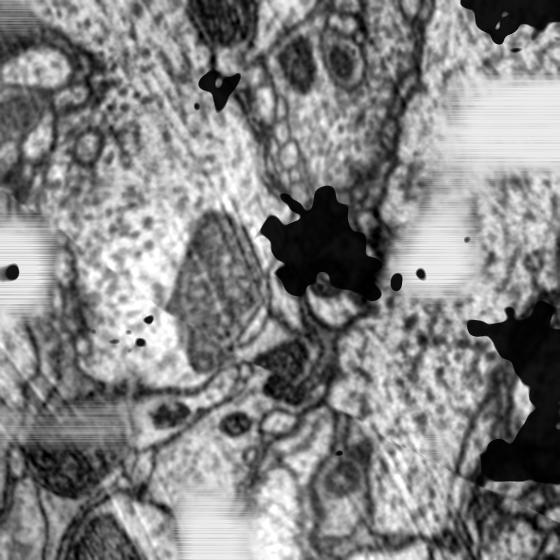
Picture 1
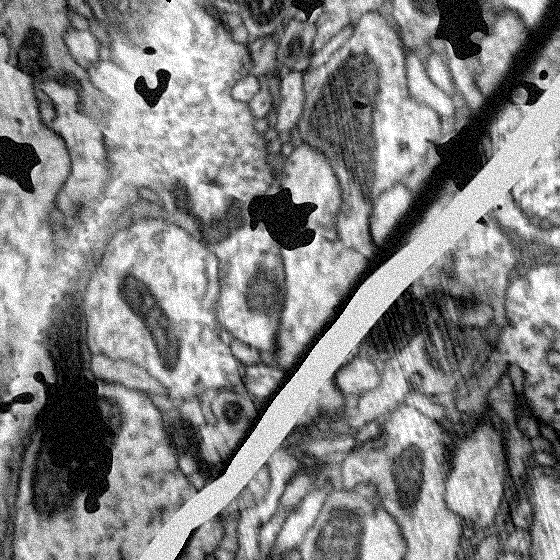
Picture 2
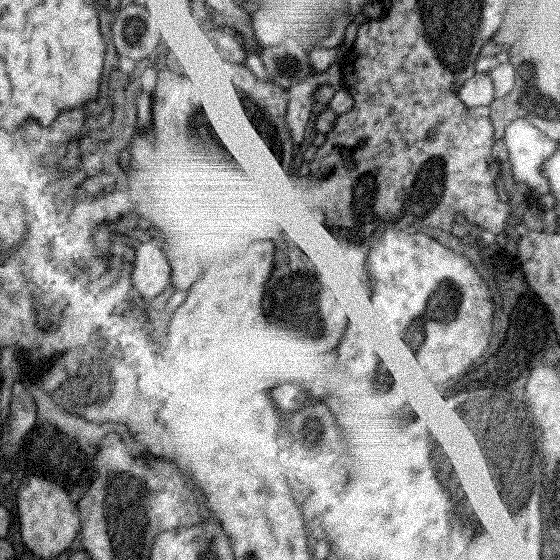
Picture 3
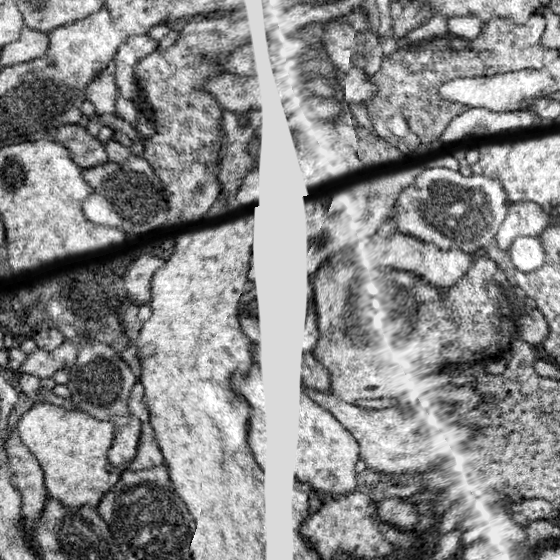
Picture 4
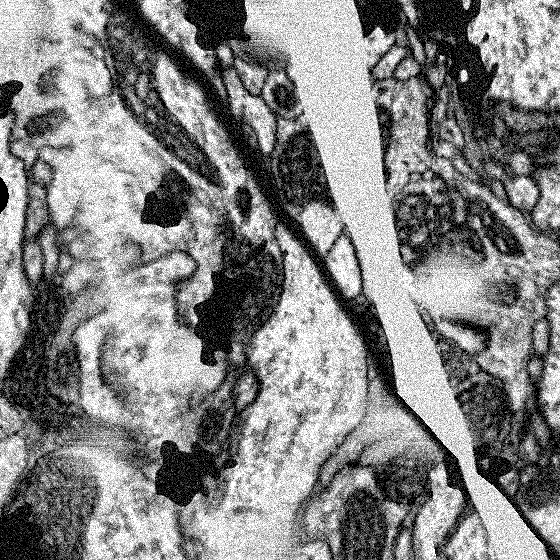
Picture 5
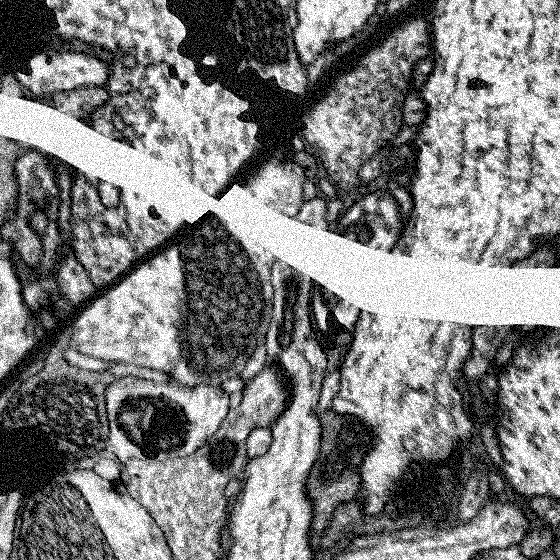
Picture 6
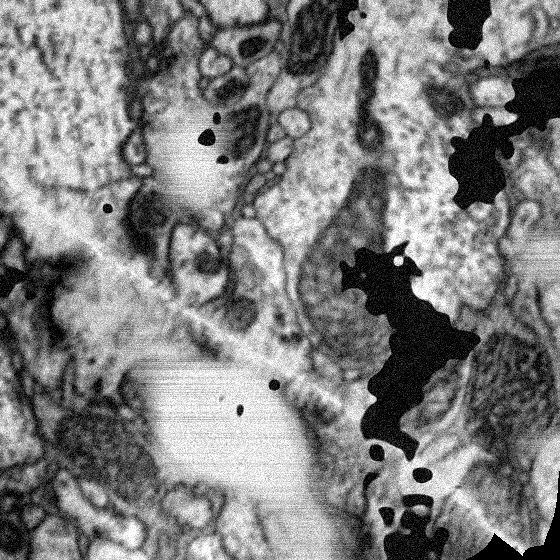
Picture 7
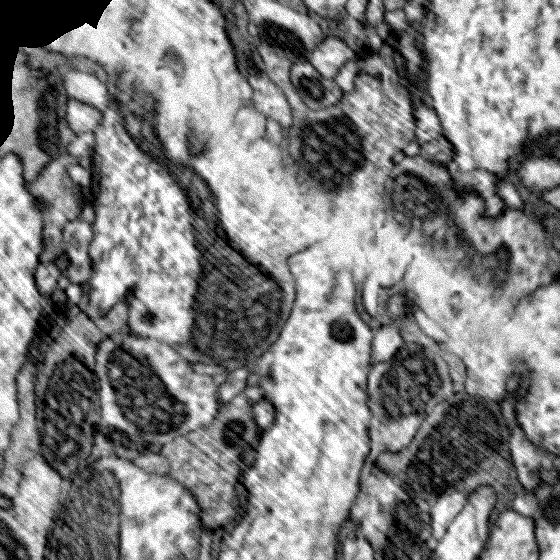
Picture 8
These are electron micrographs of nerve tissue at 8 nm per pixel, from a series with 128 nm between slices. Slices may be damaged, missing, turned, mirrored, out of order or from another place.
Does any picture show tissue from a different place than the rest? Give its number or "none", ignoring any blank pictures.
4

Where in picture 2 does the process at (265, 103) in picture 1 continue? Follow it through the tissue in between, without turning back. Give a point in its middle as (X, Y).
(246, 89)

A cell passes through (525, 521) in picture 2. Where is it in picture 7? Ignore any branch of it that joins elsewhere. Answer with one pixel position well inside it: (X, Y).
(22, 479)

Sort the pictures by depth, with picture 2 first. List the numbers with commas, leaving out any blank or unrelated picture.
2, 3, 5, 8, 7, 6, 1

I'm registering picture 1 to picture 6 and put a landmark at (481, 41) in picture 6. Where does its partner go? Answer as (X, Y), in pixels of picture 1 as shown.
(464, 65)

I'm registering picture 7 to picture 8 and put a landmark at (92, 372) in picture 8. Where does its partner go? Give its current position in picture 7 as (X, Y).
(486, 337)

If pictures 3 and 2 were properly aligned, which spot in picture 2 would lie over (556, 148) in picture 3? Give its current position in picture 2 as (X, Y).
(41, 140)

